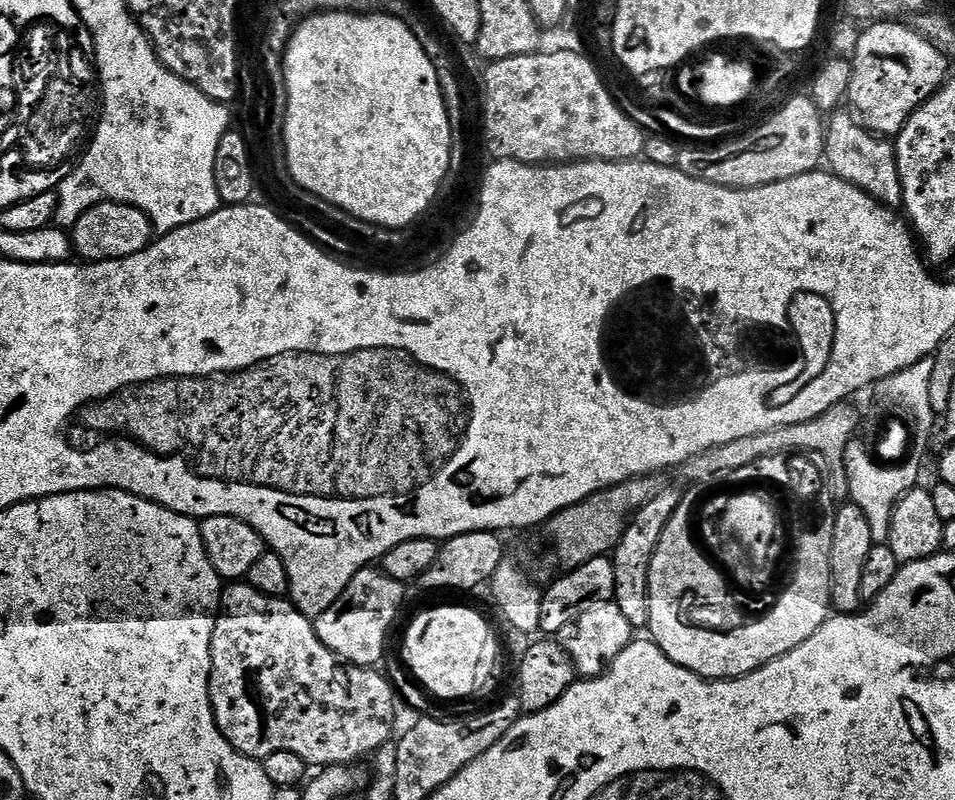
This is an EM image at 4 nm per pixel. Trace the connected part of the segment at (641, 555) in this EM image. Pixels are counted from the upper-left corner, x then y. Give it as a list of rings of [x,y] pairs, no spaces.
[[[666,486],[662,494],[658,494],[658,498],[650,498],[636,511],[636,515],[625,527],[622,538],[611,553],[610,559],[614,566],[614,586],[616,587],[615,602],[634,630],[647,629],[650,618],[650,562],[654,558],[654,550],[670,518],[676,513],[676,507],[681,502],[681,497],[675,496],[672,488]]]

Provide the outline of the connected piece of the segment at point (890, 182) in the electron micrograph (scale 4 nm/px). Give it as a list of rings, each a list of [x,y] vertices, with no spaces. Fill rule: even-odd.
[[[844,111],[831,113],[826,124],[824,154],[827,167],[832,175],[850,182],[855,188],[861,188],[872,199],[879,200],[893,210],[899,209],[903,205],[904,195],[898,174],[895,145],[885,137],[871,132],[869,128],[861,126],[851,111]]]

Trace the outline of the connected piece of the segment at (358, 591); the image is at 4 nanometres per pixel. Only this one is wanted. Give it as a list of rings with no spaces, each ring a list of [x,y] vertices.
[[[379,567],[360,568],[340,597],[321,616],[315,617],[318,638],[345,664],[357,664],[360,668],[379,665],[388,644],[388,631],[404,604],[404,592],[406,586]]]

